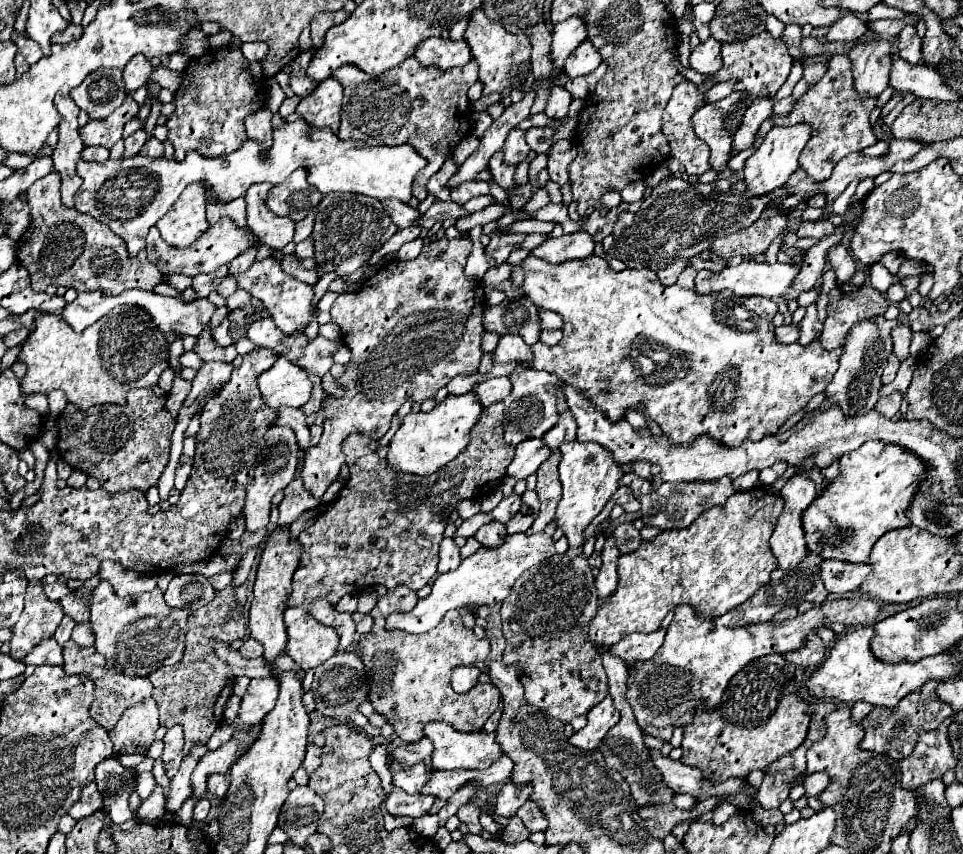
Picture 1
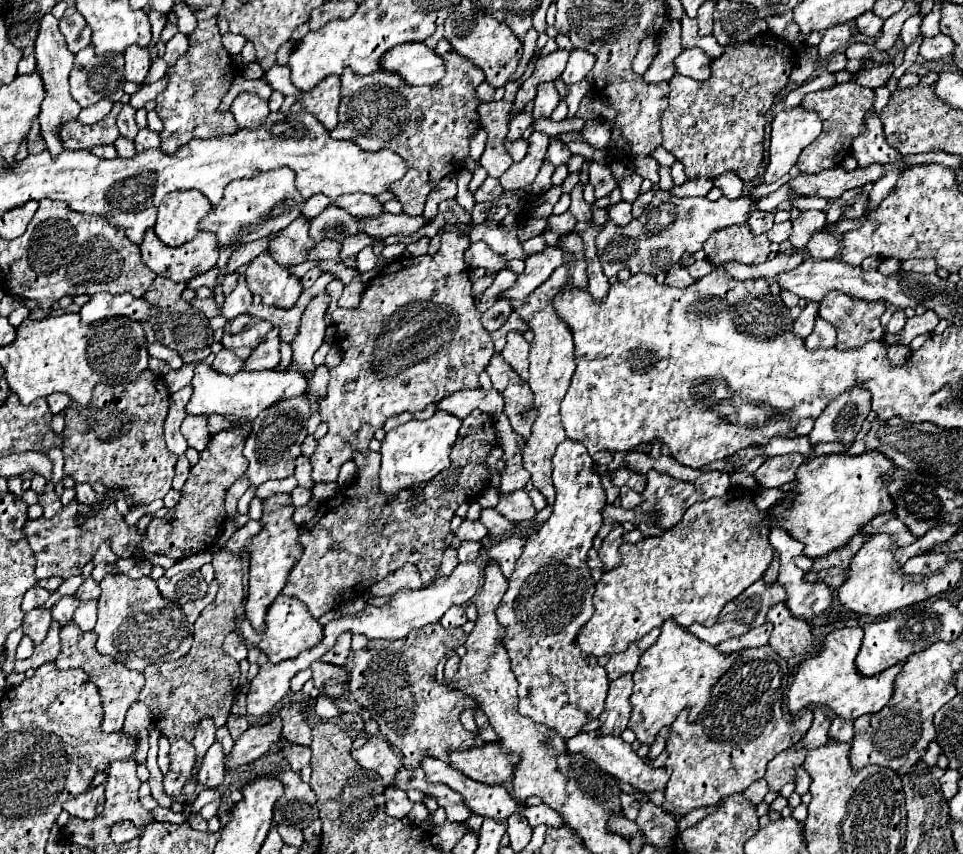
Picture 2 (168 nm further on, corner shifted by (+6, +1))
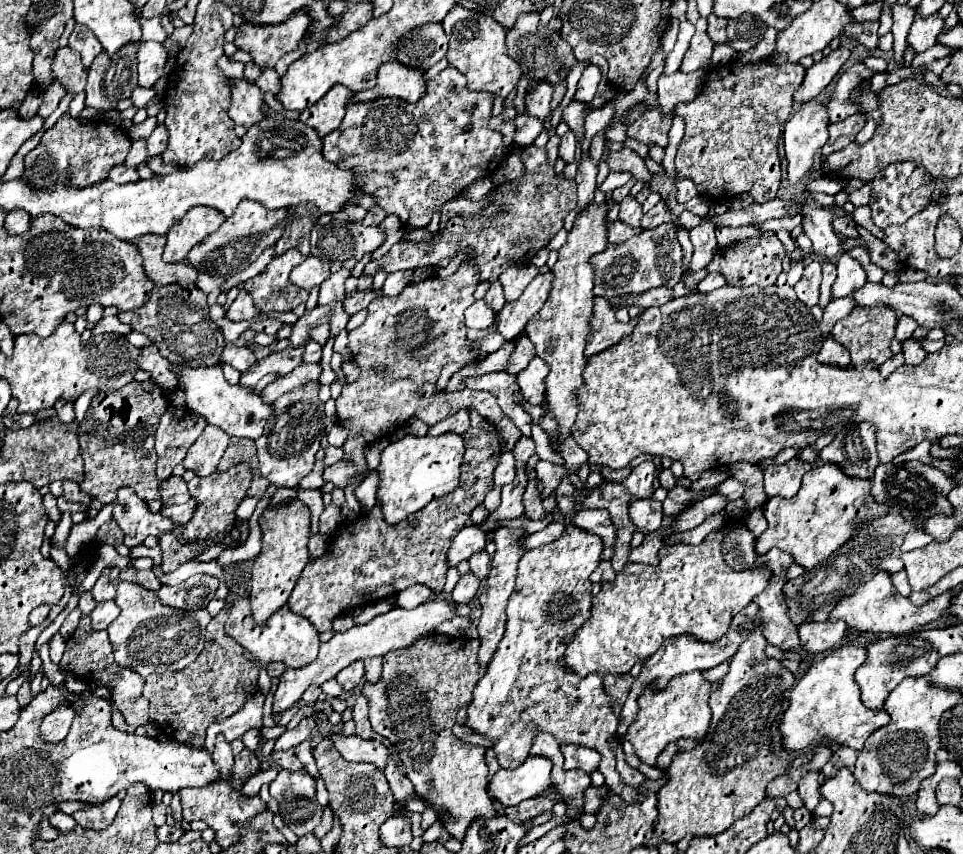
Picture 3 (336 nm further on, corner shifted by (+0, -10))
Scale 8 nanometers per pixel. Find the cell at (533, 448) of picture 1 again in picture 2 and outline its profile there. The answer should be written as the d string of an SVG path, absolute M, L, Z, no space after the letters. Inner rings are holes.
M515 454L513 458L505 460L505 470L501 470L501 484L499 492L501 494L511 494L515 490L525 488L525 484L531 480L531 474L523 468L521 454Z

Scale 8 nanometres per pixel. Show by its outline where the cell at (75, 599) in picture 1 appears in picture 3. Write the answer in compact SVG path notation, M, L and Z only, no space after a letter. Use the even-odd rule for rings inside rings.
M103 571L103 575L99 577L99 581L93 585L91 595L93 595L93 599L95 599L97 603L115 599L115 585L109 583L109 571Z

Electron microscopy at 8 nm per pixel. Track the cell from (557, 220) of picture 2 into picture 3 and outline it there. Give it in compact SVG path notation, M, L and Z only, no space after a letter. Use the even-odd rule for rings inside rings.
M609 221L607 223L607 241L609 243L623 243L625 239L629 239L633 233L637 235L637 233L641 233L643 229L639 227L639 229L631 229L631 227L627 227L625 223L621 223L621 221Z

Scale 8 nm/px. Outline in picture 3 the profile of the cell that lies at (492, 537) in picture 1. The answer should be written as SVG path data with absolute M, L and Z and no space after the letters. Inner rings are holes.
M477 525L463 527L457 537L451 543L451 549L447 551L449 565L457 565L463 559L469 559L473 553L479 553L485 549L485 533Z

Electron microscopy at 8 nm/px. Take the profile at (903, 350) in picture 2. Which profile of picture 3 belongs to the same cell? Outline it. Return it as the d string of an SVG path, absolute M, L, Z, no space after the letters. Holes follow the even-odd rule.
M907 339L903 343L903 355L905 355L905 365L919 365L925 359L927 351L913 339Z

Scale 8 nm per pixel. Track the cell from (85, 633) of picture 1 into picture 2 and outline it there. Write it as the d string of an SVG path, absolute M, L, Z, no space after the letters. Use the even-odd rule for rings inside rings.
M87 600L87 602L81 602L79 608L75 610L75 616L73 620L77 622L77 626L85 632L93 630L95 628L95 622L97 622L97 600Z

